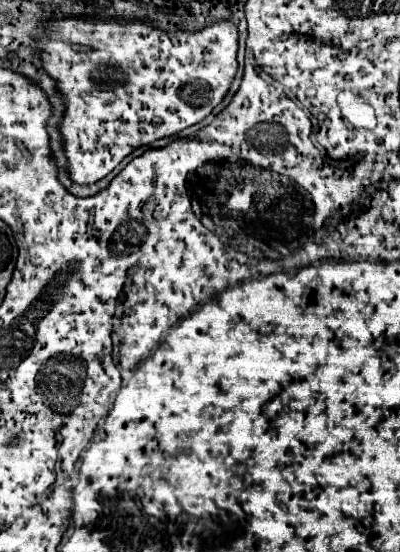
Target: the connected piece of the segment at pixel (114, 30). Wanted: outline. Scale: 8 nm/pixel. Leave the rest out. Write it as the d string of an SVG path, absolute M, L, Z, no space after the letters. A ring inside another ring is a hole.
M65 18L65 20L55 20L55 22L47 22L47 38L39 38L39 48L41 48L41 58L43 58L43 66L45 70L57 80L57 86L65 98L67 104L67 112L65 112L65 120L61 124L61 134L65 140L65 152L69 158L69 174L75 182L79 184L93 184L101 178L105 178L127 154L133 152L133 148L151 144L159 138L165 136L173 136L197 122L201 122L205 116L211 114L211 110L223 100L223 96L227 94L235 72L237 72L237 28L229 22L217 22L211 24L207 28L203 28L201 32L195 34L185 34L185 32L153 32L153 26L143 24L143 22L93 22L93 20L81 20L81 18Z

